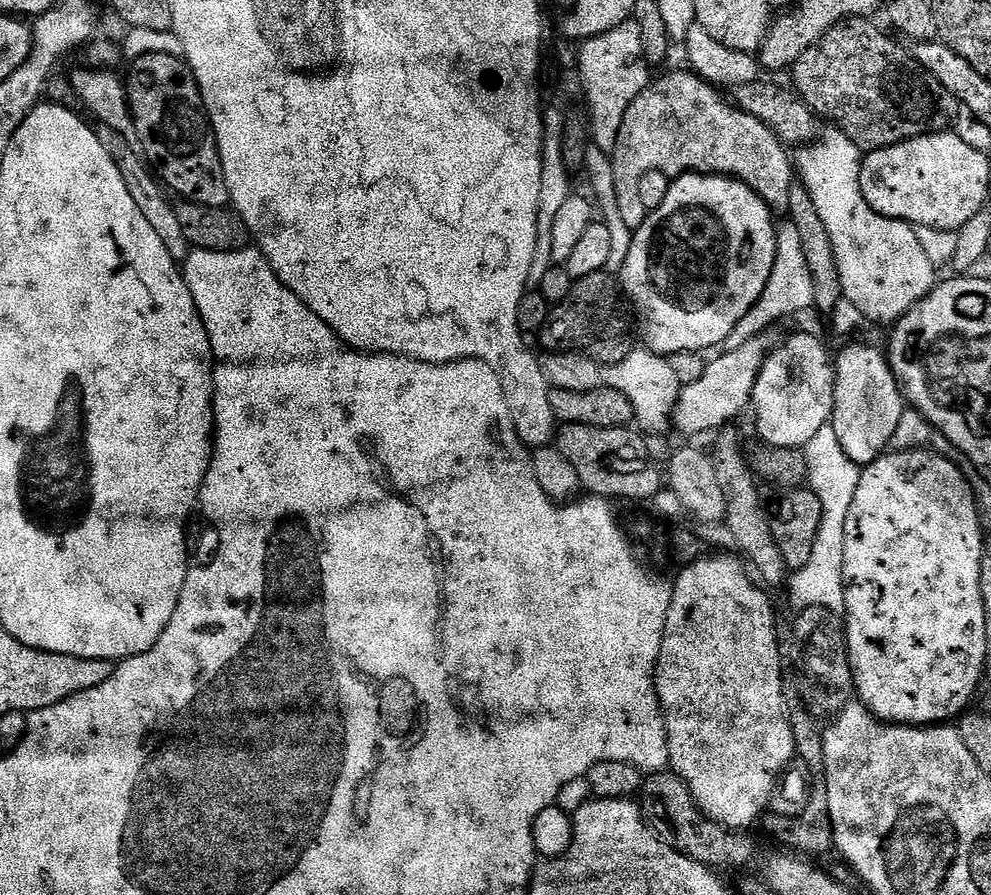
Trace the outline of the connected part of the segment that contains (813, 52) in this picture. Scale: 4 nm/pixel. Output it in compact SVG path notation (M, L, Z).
M868 18L843 20L835 24L818 42L814 42L814 46L810 46L810 50L806 50L806 54L802 54L802 58L798 58L798 62L790 69L796 95L808 103L808 107L821 121L829 120L833 129L844 132L850 142L868 152L889 148L919 136L949 131L961 110L954 94L950 94L950 90L946 90L946 86L942 86L934 74L926 71L917 62L915 55L903 48L905 45L899 39L893 38L887 31L884 33L878 25L872 23L876 22Z

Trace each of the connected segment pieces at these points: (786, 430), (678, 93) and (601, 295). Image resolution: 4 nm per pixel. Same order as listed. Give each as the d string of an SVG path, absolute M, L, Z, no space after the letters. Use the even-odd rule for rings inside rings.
M808 332L781 343L766 358L752 391L751 411L756 411L756 432L771 448L803 449L830 423L836 374L834 360L824 344Z
M683 71L668 72L649 88L641 87L626 110L626 118L622 118L615 144L611 145L612 186L626 226L632 230L642 226L646 213L638 186L651 172L661 172L669 178L686 172L731 176L750 186L773 213L787 213L790 190L798 176L793 157L788 157L789 149L770 126L746 114L735 103L727 104L719 96L721 93L695 72Z
M601 271L577 279L573 283L569 297L549 311L546 322L538 333L538 339L540 339L545 353L577 352L602 366L607 366L622 362L622 358L626 358L633 352L632 332L634 336L634 312L618 283L617 277Z

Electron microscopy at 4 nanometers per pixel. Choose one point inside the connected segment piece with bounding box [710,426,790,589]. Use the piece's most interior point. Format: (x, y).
(748, 524)

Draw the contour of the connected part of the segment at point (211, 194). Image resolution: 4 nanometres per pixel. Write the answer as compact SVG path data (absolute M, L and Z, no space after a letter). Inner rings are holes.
M164 53L138 57L131 61L130 67L126 87L132 121L136 124L135 139L138 144L140 140L143 155L154 165L155 175L185 201L215 208L229 207L218 142L192 69L181 57Z

